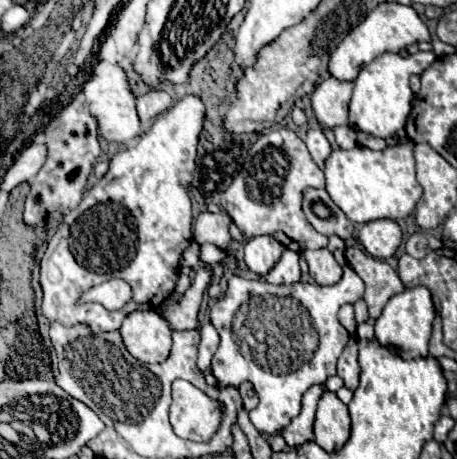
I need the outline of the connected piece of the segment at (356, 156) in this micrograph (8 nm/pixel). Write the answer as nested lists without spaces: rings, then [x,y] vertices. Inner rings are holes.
[[[405,142],[381,152],[357,146],[353,150],[333,150],[325,160],[325,190],[349,220],[363,224],[379,218],[405,218],[421,198],[421,186],[415,178],[413,142]],[[362,209],[362,210],[359,210]]]

